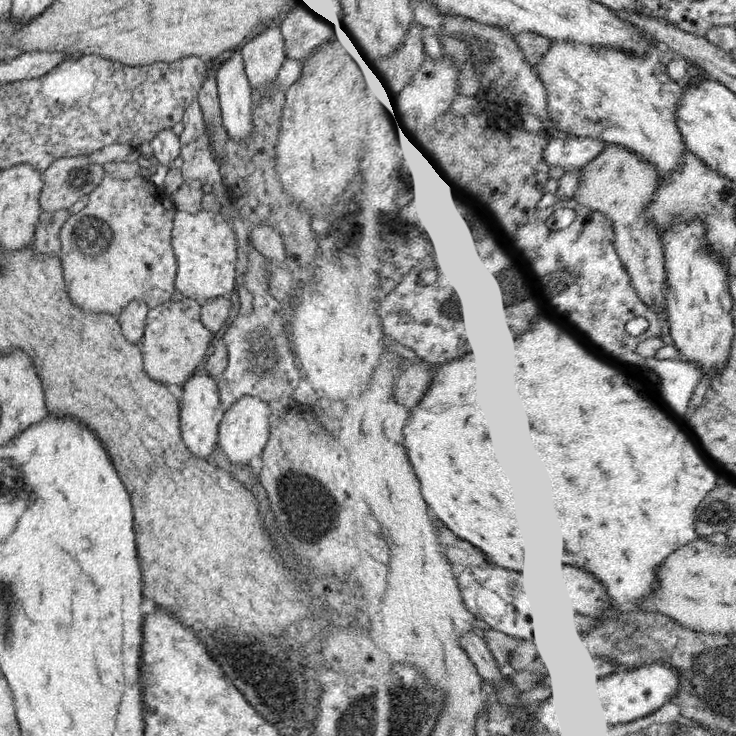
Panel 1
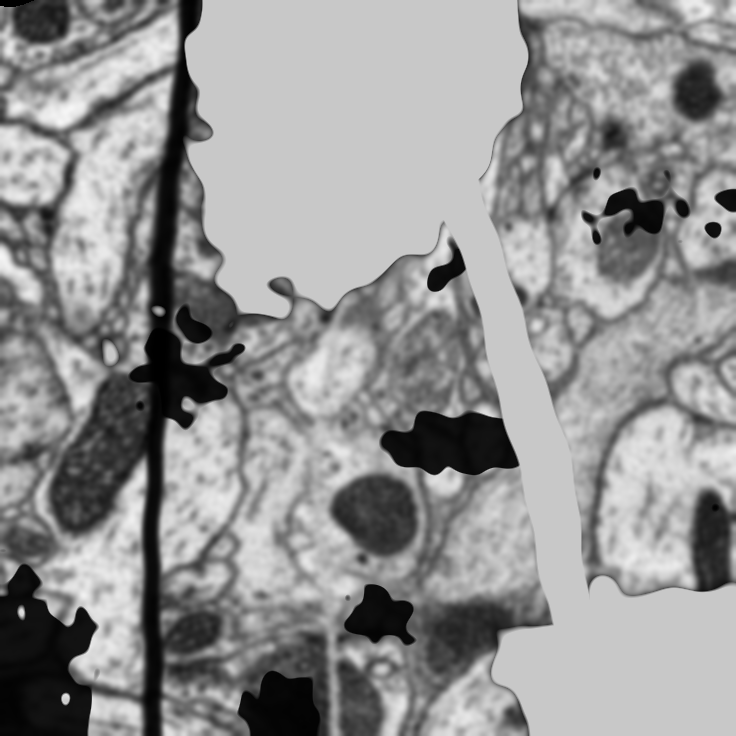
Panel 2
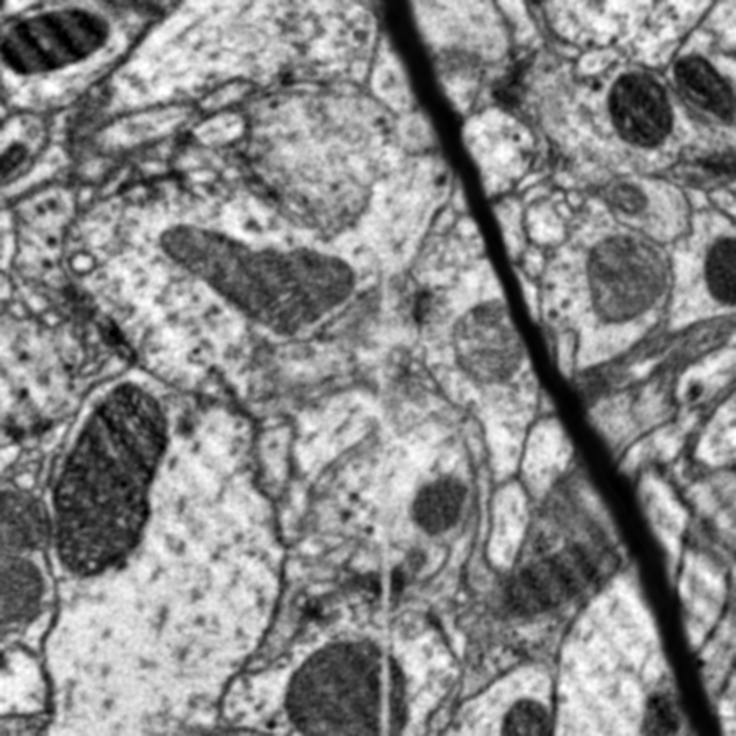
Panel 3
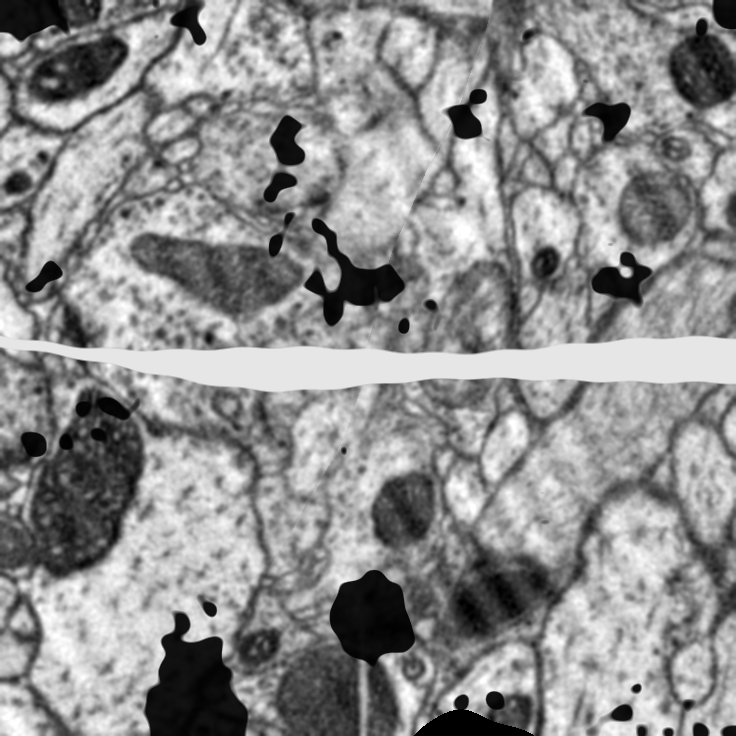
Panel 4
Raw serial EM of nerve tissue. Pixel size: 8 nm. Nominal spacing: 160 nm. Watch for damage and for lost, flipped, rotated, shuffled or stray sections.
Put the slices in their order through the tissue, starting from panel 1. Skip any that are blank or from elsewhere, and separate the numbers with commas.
1, 2, 4, 3

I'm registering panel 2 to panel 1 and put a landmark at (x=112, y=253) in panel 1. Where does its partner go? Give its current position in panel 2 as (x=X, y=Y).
(x=608, y=253)

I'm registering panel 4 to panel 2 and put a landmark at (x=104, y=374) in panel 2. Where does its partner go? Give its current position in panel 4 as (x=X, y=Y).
(x=71, y=379)

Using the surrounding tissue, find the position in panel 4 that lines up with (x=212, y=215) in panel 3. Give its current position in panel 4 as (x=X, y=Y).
(x=172, y=223)

